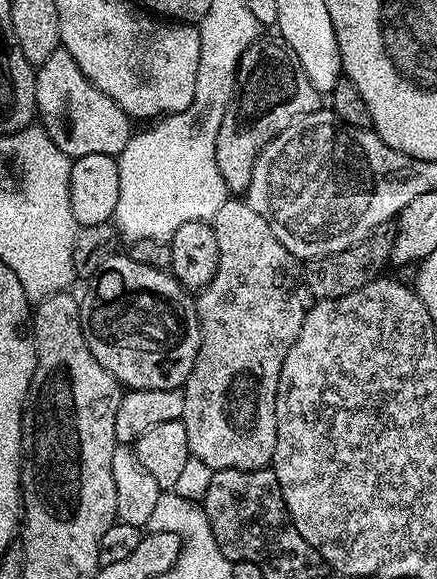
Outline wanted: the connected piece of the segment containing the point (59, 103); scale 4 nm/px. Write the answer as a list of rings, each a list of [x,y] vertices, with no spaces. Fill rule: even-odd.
[[[62,45],[46,61],[35,68],[36,72],[36,114],[44,131],[72,159],[81,159],[90,153],[102,153],[118,157],[134,134],[133,120],[106,97],[78,69],[78,61]]]

